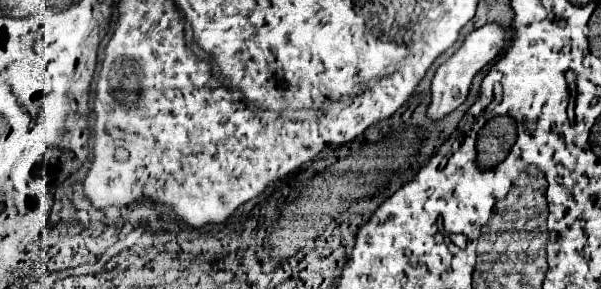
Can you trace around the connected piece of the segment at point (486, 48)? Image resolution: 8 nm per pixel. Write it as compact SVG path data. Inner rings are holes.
M489 22L481 28L477 28L475 32L471 32L463 46L445 62L437 68L435 72L435 78L433 78L433 84L431 84L431 104L429 104L429 116L433 120L439 120L443 118L445 114L449 114L451 110L455 110L459 104L465 102L467 98L467 92L469 92L469 86L471 86L471 80L473 76L485 66L489 64L491 60L495 60L501 50L505 48L507 44L507 30L497 24L497 22Z

